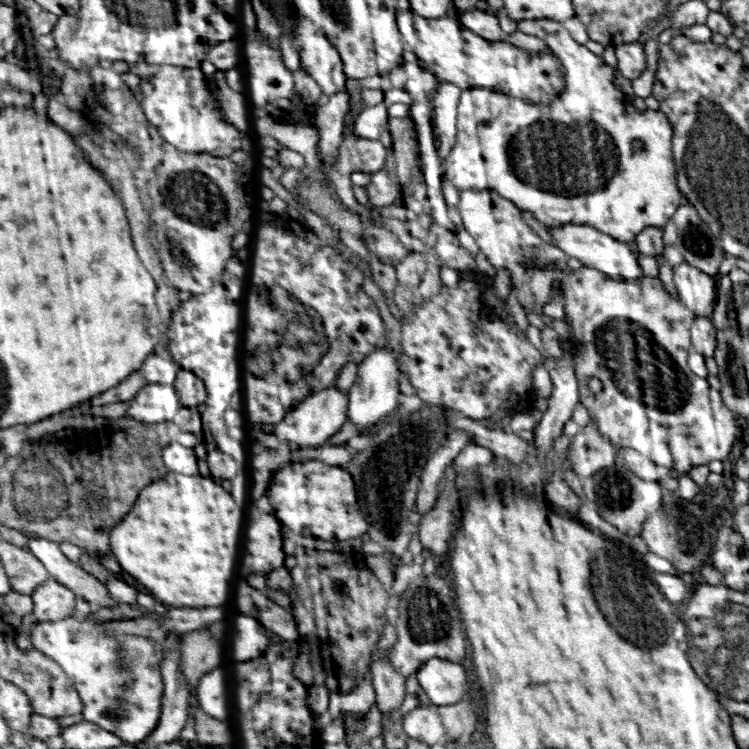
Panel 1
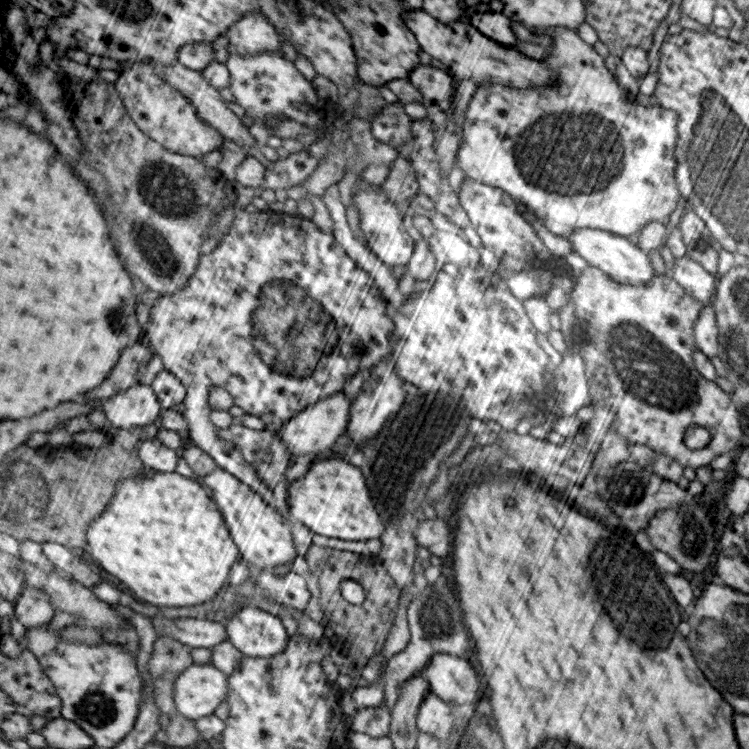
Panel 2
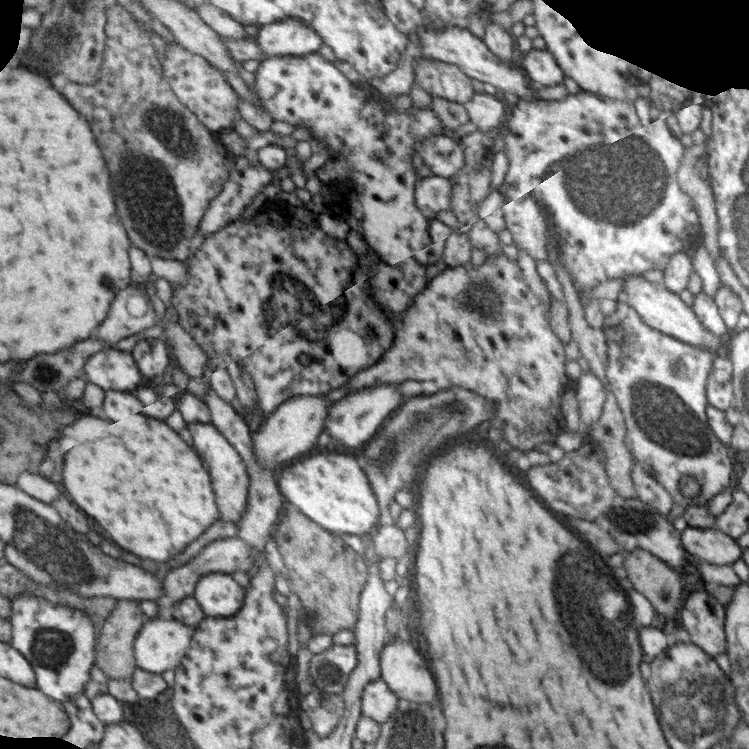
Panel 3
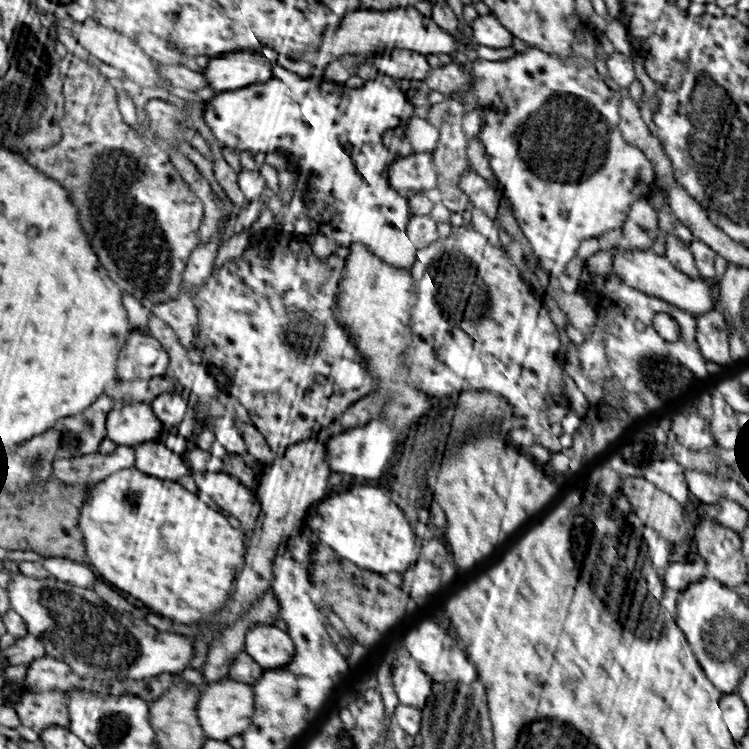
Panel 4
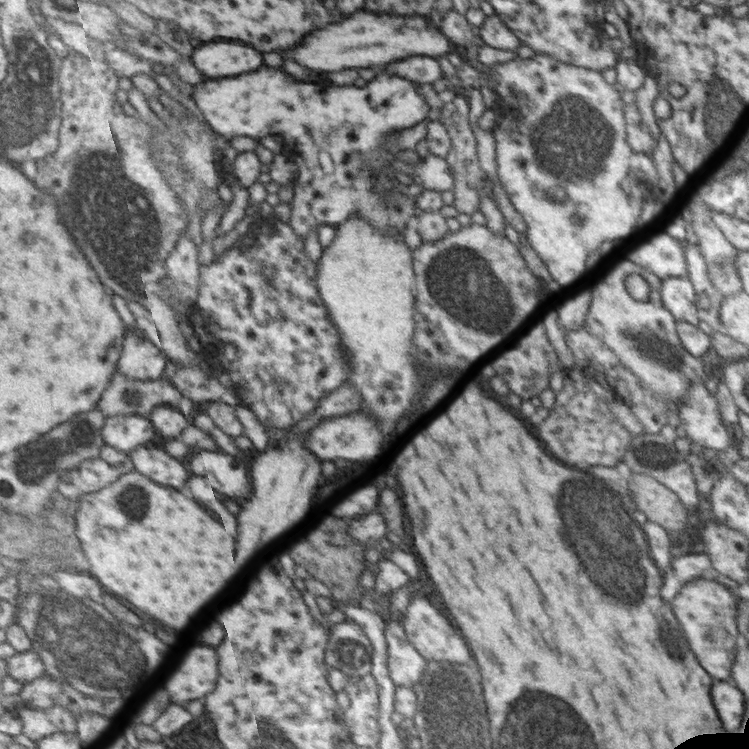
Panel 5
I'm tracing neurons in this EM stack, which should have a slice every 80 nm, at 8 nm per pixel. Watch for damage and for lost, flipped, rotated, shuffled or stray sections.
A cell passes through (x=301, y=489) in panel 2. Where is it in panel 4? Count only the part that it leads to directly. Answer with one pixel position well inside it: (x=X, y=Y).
(x=364, y=525)

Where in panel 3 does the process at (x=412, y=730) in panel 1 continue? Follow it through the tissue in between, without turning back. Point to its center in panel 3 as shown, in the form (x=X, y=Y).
(x=378, y=703)

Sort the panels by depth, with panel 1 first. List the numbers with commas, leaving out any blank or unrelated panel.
1, 2, 3, 4, 5

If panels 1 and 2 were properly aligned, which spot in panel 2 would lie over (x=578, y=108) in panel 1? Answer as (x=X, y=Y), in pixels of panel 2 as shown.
(x=586, y=108)

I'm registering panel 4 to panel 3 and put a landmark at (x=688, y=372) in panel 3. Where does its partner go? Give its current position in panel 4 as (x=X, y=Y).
(x=679, y=330)

